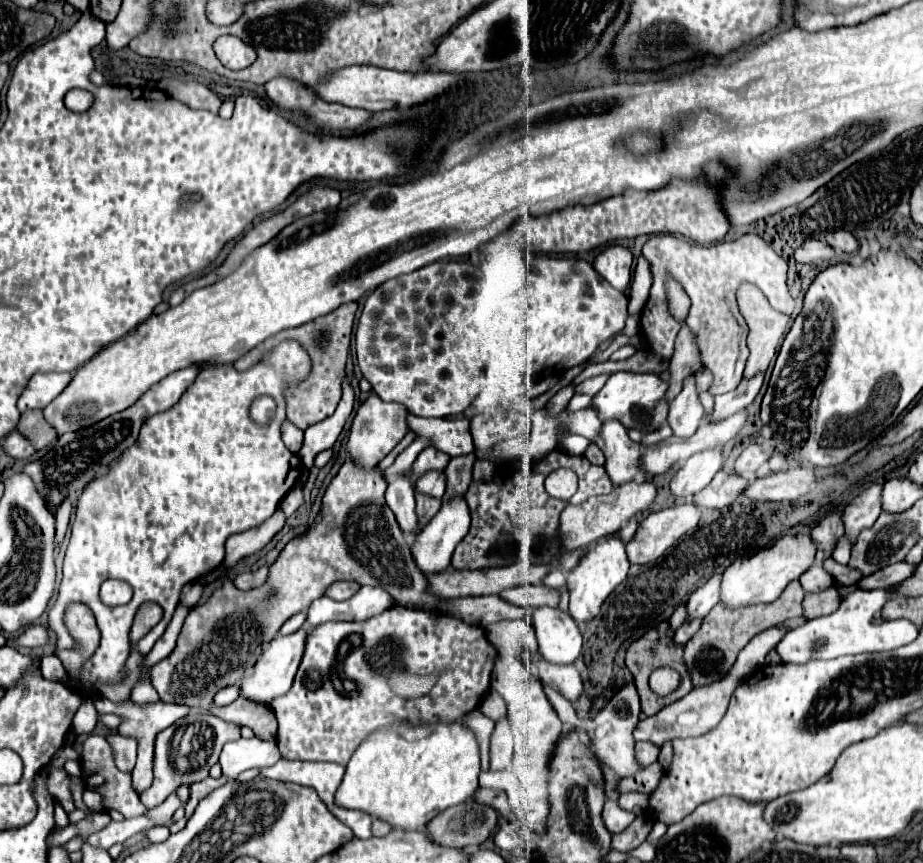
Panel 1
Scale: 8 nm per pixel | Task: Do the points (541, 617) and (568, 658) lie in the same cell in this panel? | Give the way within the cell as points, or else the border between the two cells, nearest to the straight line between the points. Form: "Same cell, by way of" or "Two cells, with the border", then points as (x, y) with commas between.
Same cell, by way of (568, 655)

